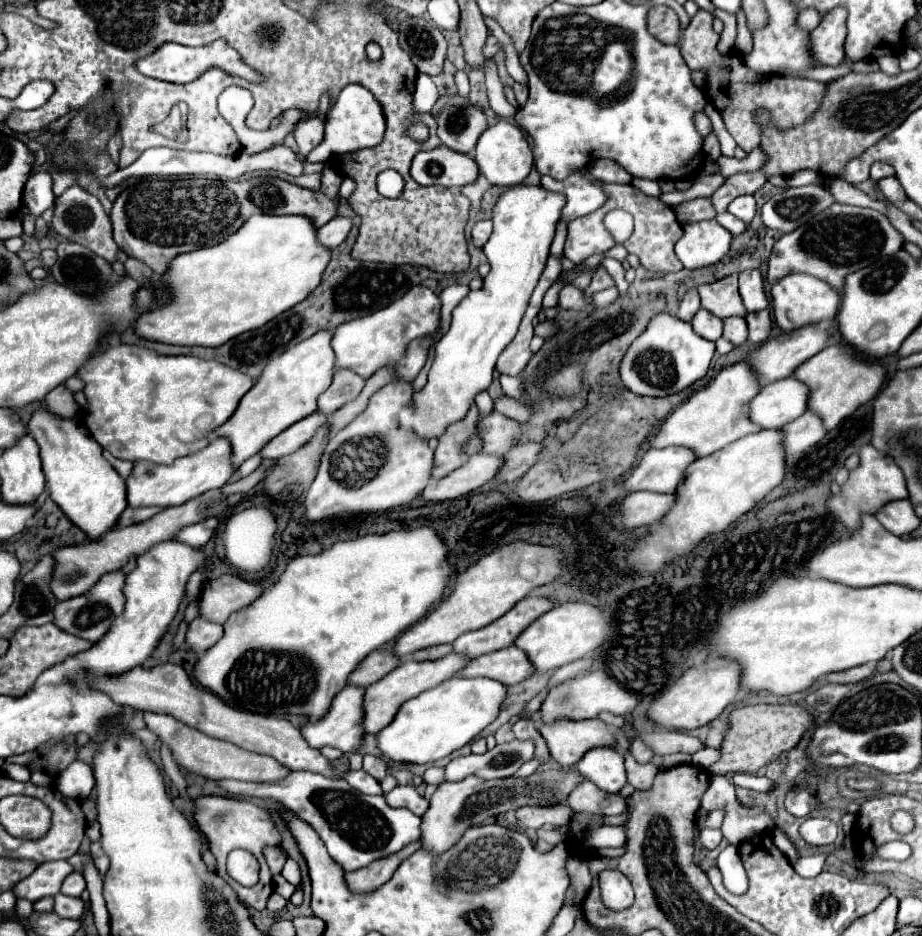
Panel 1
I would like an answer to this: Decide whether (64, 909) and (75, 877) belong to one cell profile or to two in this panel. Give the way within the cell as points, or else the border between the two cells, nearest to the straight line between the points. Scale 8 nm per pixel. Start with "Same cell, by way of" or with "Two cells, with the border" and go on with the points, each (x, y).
Two cells, with the border (60, 893), (65, 894), (66, 896), (73, 896), (76, 898), (80, 897)

